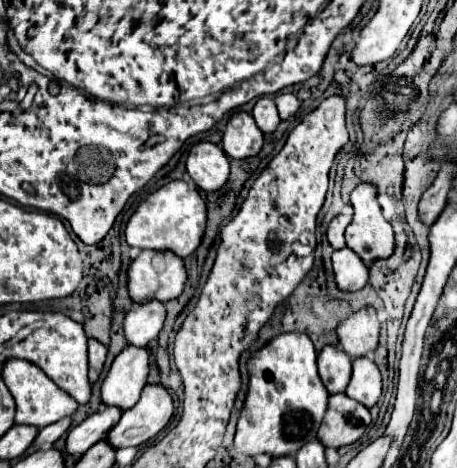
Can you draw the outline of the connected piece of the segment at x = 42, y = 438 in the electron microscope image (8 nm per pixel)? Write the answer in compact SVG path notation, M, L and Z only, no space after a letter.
M63 418L63 420L59 420L59 422L55 422L55 424L51 424L51 426L47 426L45 430L39 430L39 434L37 434L37 438L35 438L35 446L39 448L39 446L47 446L47 444L53 444L67 428L69 428L69 424L71 424L71 418Z

